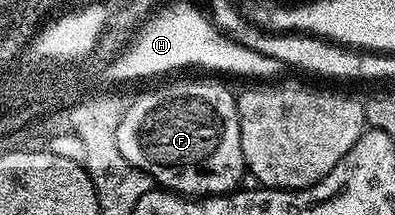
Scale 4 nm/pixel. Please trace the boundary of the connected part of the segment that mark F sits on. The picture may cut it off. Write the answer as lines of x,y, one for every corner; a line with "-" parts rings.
203,78
207,79
175,79
172,83
163,83
160,87
141,92
131,104
127,103
122,108
122,114
115,123
117,149
121,149
121,157
135,167
142,167
160,188
167,189
174,185
175,194
188,197
226,195
236,190
245,176
236,92
218,83
215,80
218,78

